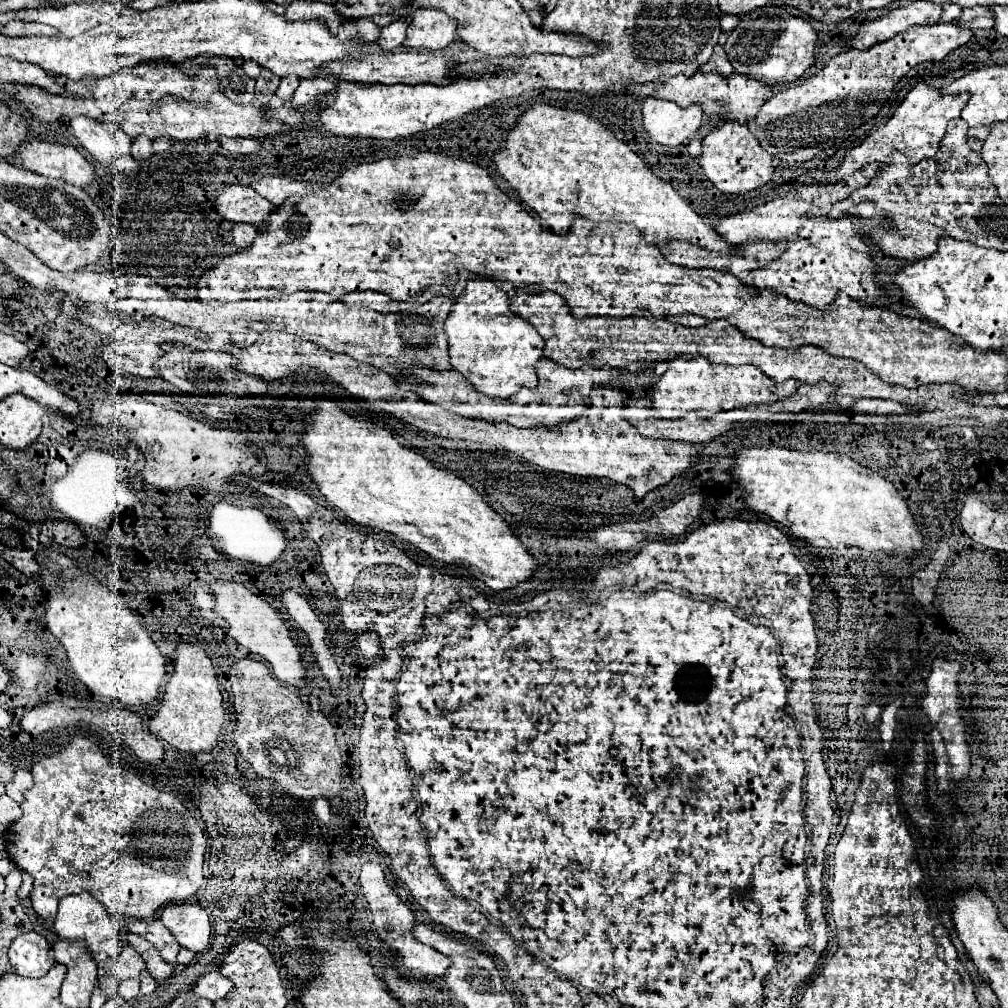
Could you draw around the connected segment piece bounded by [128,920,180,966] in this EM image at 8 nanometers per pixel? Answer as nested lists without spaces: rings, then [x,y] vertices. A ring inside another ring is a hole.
[[[132,920],[128,924],[128,932],[138,934],[142,938],[146,938],[148,942],[152,942],[158,952],[162,954],[162,958],[176,966],[176,954],[180,950],[180,944],[176,942],[176,938],[170,934],[170,930],[160,922],[160,920]]]

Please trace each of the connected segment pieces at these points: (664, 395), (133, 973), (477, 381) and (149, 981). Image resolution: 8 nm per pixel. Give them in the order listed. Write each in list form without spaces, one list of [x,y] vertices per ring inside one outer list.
[[[676,358],[670,362],[670,368],[662,374],[662,378],[658,380],[658,384],[652,388],[650,392],[650,400],[652,400],[652,410],[656,412],[656,416],[652,418],[662,418],[662,420],[676,420],[680,416],[672,416],[672,414],[664,414],[664,412],[684,412],[684,410],[734,410],[734,408],[744,408],[748,404],[770,404],[776,402],[776,382],[770,380],[764,372],[760,372],[756,366],[712,366],[708,360],[704,358]]]
[[[124,946],[120,958],[112,962],[112,972],[114,972],[114,976],[118,980],[138,978],[142,968],[144,968],[144,960],[142,960],[142,956],[132,946]]]
[[[466,280],[464,294],[454,302],[444,322],[452,370],[458,370],[478,392],[508,400],[520,388],[534,388],[538,378],[534,364],[542,358],[544,338],[508,310],[508,294],[494,280]]]
[[[146,970],[142,972],[142,977],[139,978],[140,980],[140,995],[141,996],[148,996],[151,995],[153,992],[156,991],[158,987],[158,983],[152,978],[152,976],[144,976],[144,974],[148,974]]]

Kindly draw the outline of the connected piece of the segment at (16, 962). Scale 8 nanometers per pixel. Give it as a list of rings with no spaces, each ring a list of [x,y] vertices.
[[[28,932],[12,942],[8,958],[20,976],[40,978],[54,966],[54,958],[48,952],[50,944],[46,942],[46,938],[38,932]]]

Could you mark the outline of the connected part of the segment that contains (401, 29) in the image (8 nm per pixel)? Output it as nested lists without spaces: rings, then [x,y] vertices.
[[[400,18],[400,22],[390,22],[388,26],[384,26],[380,32],[380,38],[378,38],[378,46],[386,52],[398,48],[406,38],[408,22],[410,22],[410,18]]]

